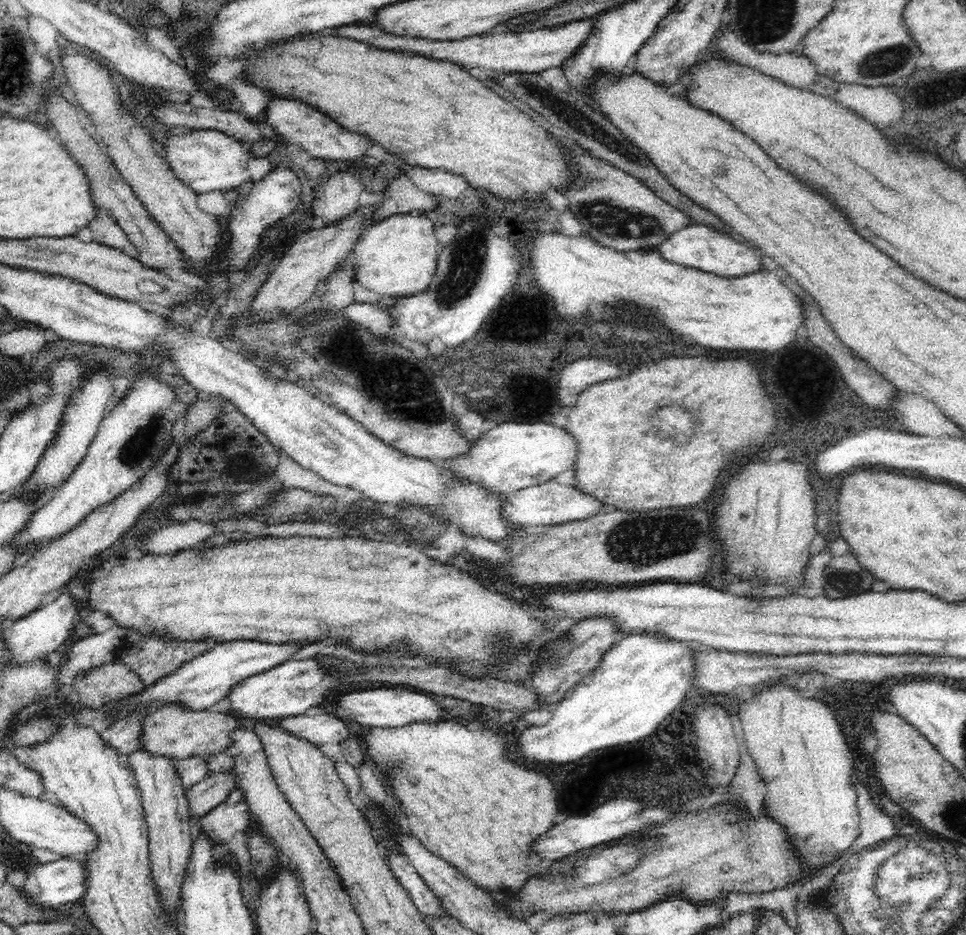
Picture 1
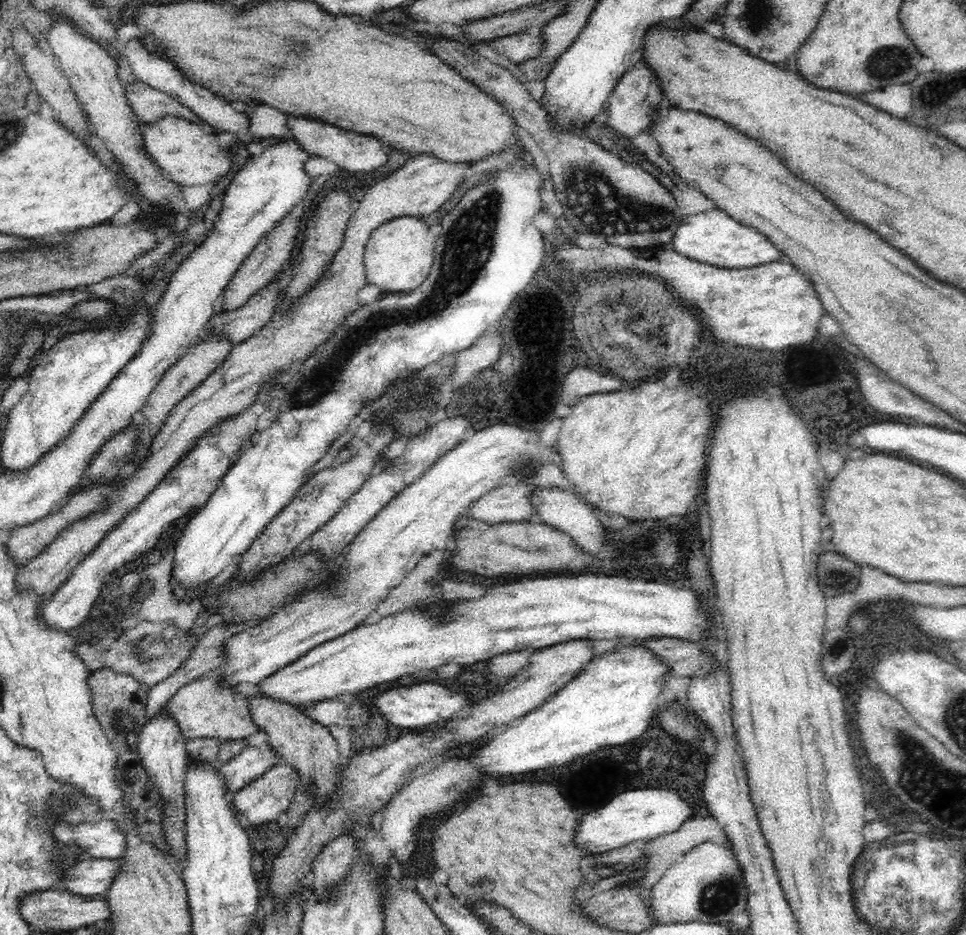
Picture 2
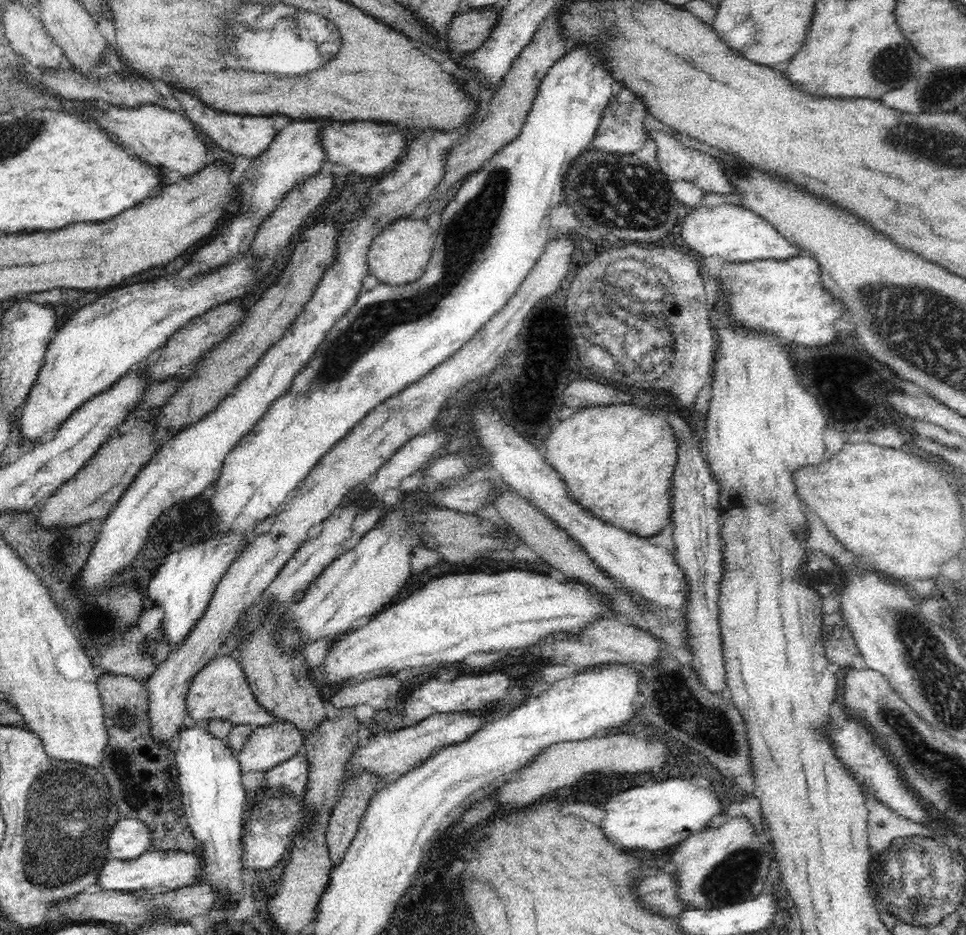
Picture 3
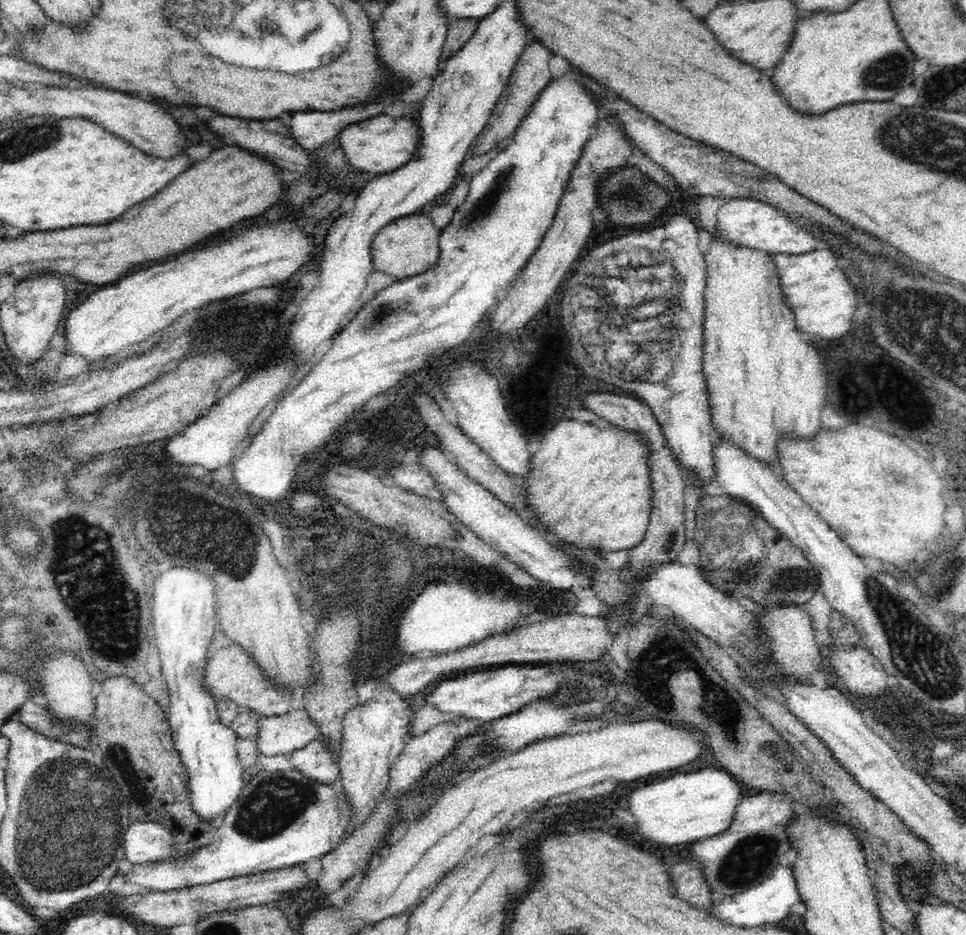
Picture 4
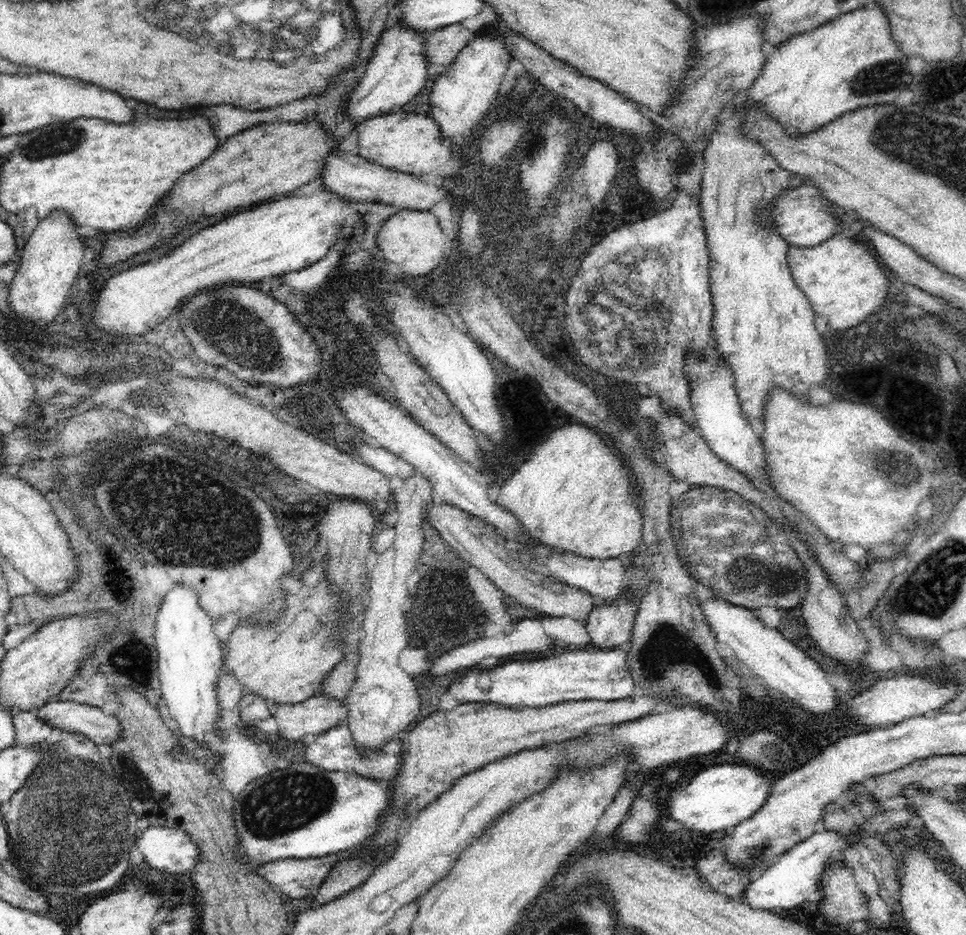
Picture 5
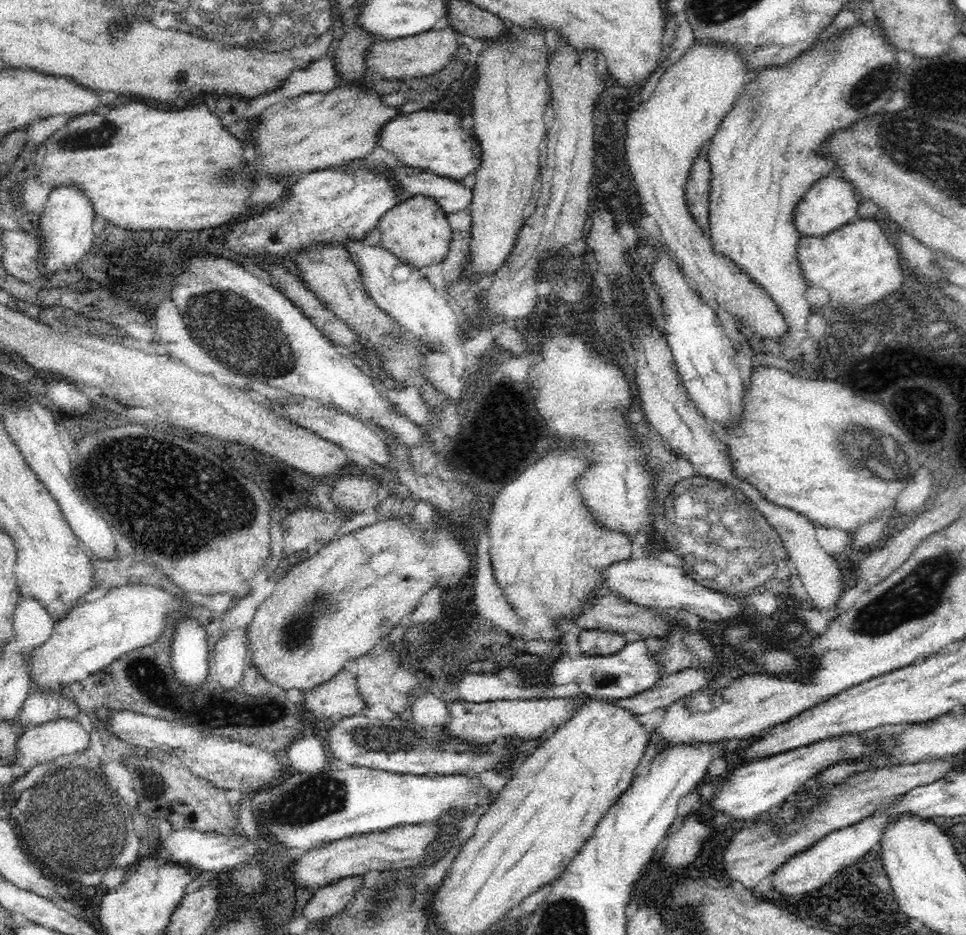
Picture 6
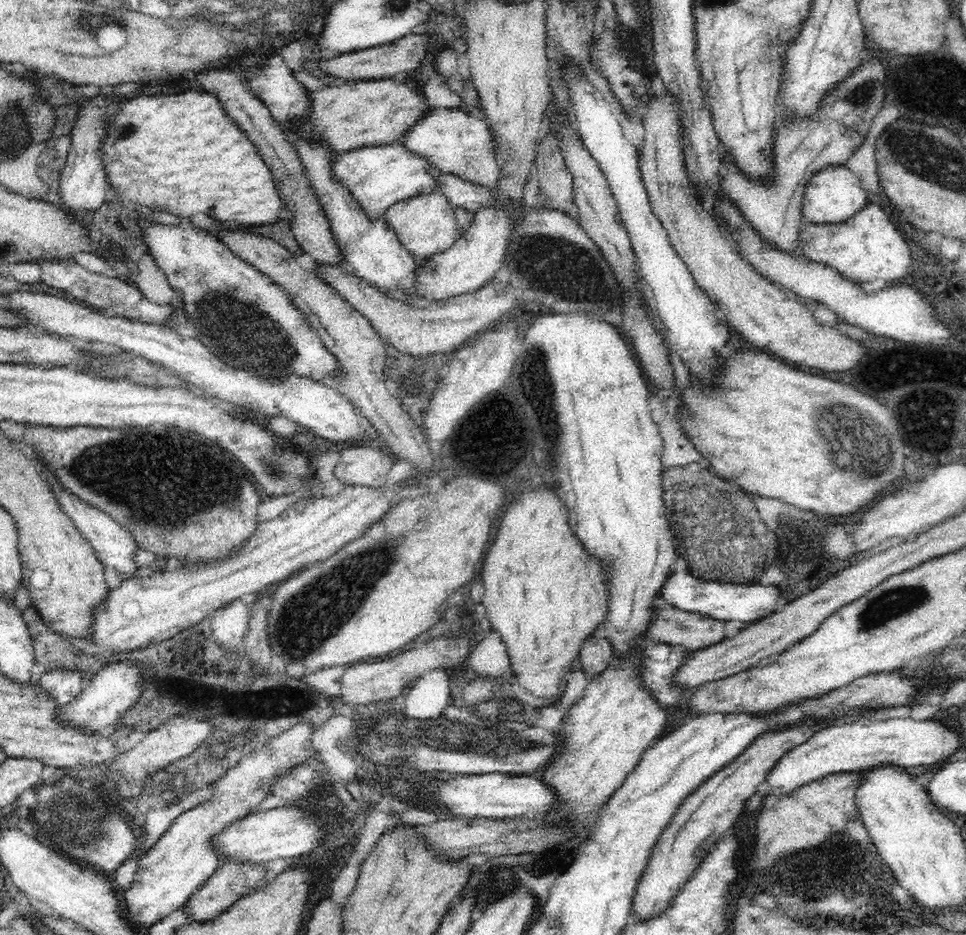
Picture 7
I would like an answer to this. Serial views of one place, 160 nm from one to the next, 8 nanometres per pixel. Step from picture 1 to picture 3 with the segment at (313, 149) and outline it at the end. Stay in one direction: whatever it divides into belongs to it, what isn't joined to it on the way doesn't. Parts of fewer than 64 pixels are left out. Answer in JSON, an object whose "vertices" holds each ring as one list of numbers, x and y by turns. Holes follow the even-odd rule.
{"vertices":[[332,121,330,126,322,130,322,148,325,150,327,160,344,168,348,168,354,174,372,176,384,173,392,168,404,156,406,145,404,136,398,128,390,124,378,124,378,122,344,122]]}

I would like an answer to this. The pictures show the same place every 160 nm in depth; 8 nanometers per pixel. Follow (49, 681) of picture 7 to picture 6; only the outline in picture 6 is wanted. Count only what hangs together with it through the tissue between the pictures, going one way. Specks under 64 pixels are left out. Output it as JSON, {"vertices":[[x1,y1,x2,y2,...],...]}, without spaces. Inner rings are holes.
{"vertices":[[30,690,30,695,24,701,17,719,24,724,24,728,40,726,50,720,69,718,73,720,78,716,80,709,74,701,64,698,60,691]]}

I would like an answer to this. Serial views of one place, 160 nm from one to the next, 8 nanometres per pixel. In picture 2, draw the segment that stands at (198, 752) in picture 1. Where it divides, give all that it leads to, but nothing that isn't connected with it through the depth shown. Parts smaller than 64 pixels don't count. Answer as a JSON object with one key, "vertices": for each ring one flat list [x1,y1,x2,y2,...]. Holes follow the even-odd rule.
{"vertices":[[208,676,204,680,194,679,188,682,174,697,165,703,165,714,176,718,182,736,187,740,196,738,217,738,218,740,236,740,250,736,257,731,251,714,248,714,244,704,244,696,236,690,220,688,216,676]]}

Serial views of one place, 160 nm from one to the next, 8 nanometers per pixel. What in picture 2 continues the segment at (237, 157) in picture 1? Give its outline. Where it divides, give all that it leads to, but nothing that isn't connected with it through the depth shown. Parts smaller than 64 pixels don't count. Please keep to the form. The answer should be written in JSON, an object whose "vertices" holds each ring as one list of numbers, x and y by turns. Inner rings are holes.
{"vertices":[[165,116,156,124,144,128,142,146,147,156,159,166,170,180,181,186,200,186,206,182,218,182,232,168,232,152,220,146,218,135,208,125,198,125,184,118]]}

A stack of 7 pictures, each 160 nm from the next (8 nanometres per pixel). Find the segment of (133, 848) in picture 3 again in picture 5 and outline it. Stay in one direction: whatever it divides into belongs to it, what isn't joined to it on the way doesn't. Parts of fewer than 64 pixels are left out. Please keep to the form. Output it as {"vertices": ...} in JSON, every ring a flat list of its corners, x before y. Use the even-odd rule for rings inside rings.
{"vertices":[[150,826,140,833,138,850,158,874,189,872,200,862,201,848,184,830]]}

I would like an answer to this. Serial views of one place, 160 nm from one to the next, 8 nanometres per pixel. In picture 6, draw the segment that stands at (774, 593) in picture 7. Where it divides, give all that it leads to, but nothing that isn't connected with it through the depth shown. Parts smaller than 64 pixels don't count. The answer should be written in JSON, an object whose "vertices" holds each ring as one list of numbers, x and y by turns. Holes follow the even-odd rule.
{"vertices":[[642,558,640,560,624,560,606,570,606,590,620,594,623,600,640,604,646,608,684,608,688,612,702,616,702,619,732,620,744,614,744,607,738,604,738,600,730,600,732,604,724,604,722,592,704,588,684,576,682,568,664,566,656,558]]}

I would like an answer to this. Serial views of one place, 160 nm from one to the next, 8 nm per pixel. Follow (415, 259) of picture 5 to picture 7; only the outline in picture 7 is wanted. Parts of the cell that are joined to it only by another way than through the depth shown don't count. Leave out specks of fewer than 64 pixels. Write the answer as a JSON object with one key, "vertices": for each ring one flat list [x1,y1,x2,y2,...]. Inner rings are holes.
{"vertices":[[435,190,428,194,418,194,412,197,390,206,382,217,389,223,389,227,394,229,404,248,415,258,422,260,430,258,438,252,447,251,460,236,457,229,456,212,450,205,447,196,440,190]]}

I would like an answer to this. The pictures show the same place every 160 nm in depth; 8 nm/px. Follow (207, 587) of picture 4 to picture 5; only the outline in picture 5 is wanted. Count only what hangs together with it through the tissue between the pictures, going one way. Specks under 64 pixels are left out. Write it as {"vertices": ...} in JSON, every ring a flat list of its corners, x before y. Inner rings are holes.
{"vertices":[[175,584,174,588,163,596,154,631,162,701,168,707,170,718,178,722,181,736,198,744,205,744,205,746,210,746,210,743,206,741,206,736,210,732,218,730,218,715,220,712,217,707,217,685,220,676,224,672,222,648,220,647,220,640,212,629,213,623,214,620,199,605,198,593,195,593,195,590,188,586]]}

